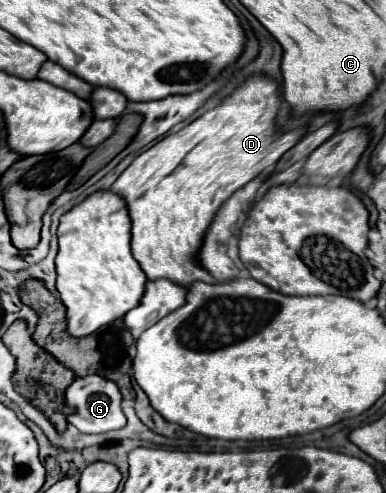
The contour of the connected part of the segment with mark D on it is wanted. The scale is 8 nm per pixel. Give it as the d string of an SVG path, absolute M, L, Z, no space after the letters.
M252 74L232 94L228 94L218 106L204 112L200 118L184 126L180 132L164 136L158 144L142 152L112 184L130 210L132 218L132 254L146 272L148 280L170 278L182 286L190 286L196 280L214 284L214 278L196 264L196 252L202 244L204 232L208 230L218 208L238 188L250 182L254 176L274 166L284 152L288 152L304 134L306 128L290 132L276 132L276 114L280 110L278 82L266 74Z

